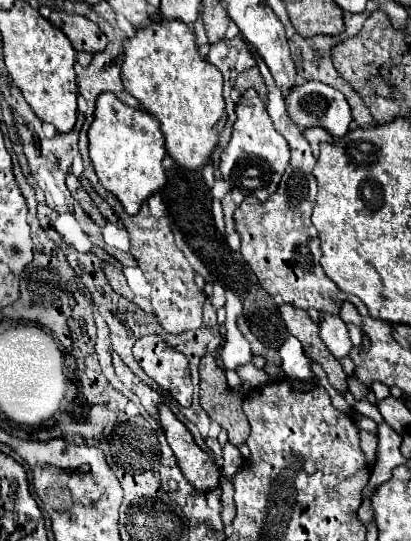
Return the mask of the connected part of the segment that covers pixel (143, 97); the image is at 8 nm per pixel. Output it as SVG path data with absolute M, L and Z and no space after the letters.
M181 20L147 22L137 28L133 38L125 38L123 44L125 62L121 66L121 80L125 90L133 94L145 106L145 110L159 120L161 132L167 142L167 152L175 158L175 162L187 170L201 170L209 162L211 152L217 146L219 134L223 132L223 126L227 122L221 72L199 54L195 32Z

